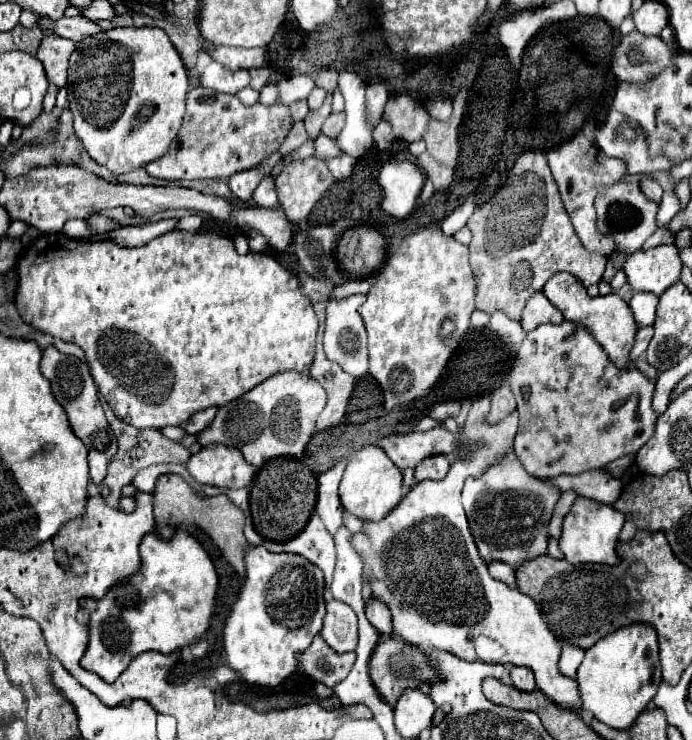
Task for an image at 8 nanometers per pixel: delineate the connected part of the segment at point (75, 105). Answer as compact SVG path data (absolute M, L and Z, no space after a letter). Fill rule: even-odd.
M118 27L86 37L76 45L70 57L66 89L68 109L74 113L74 131L84 143L84 149L96 163L110 169L114 177L122 177L166 153L182 125L184 99L190 83L180 53L162 29Z

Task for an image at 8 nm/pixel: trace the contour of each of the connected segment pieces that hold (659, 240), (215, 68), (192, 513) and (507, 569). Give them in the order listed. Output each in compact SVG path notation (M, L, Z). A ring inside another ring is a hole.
M666 227L659 228L651 235L640 248L641 250L648 250L658 245L670 245L675 243L675 236L671 235Z
M212 61L206 71L200 77L201 86L234 95L238 89L246 87L250 83L250 75L246 69L238 69L238 71L230 71L226 67L222 67L220 63Z
M170 475L170 477L158 477L156 491L152 493L152 501L156 503L156 533L162 539L168 539L174 533L174 527L182 523L196 523L200 529L204 529L212 541L218 545L218 549L224 553L226 561L236 569L236 573L244 575L244 551L248 547L248 541L242 533L244 527L244 513L226 497L198 497L188 483L184 483L182 477Z
M490 561L488 563L488 571L490 571L490 575L492 577L496 577L498 581L504 581L504 583L508 583L510 587L516 587L516 583L514 583L514 567L512 565L506 565L506 563L502 563L502 561Z

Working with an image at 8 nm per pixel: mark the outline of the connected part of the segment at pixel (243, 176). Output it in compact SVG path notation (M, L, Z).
M258 167L248 169L248 171L238 171L230 177L228 185L232 189L232 193L240 199L240 201L250 201L254 189L260 185L260 181L264 179L262 171Z

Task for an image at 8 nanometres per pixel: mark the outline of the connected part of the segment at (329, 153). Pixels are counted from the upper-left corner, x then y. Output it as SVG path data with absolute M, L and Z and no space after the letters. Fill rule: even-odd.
M320 134L314 141L314 149L315 156L323 161L327 161L327 159L334 158L342 153L336 143L323 134Z

